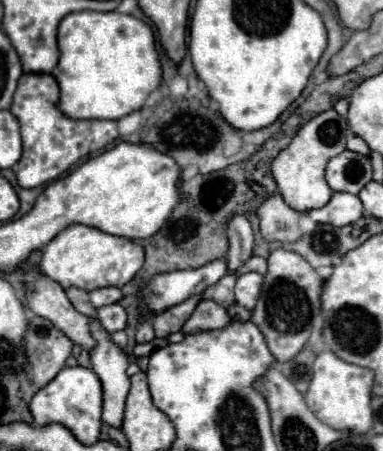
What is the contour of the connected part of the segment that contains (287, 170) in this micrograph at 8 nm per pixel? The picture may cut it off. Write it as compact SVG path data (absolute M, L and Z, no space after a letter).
M328 109L312 117L306 125L300 127L292 143L278 153L278 157L272 161L270 167L272 177L286 205L290 205L294 211L304 213L308 209L320 209L330 201L332 191L324 179L324 169L330 157L336 157L342 151L346 151L346 135L348 135L348 123L334 109Z

